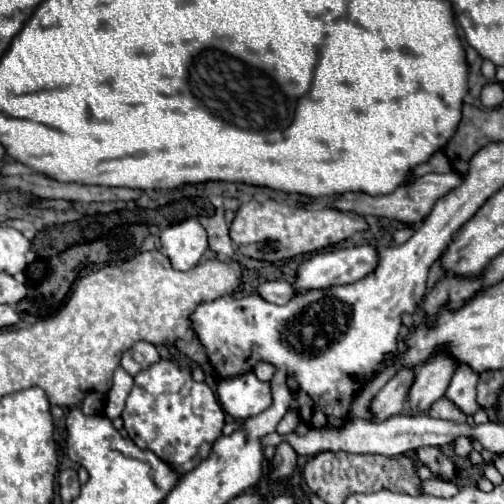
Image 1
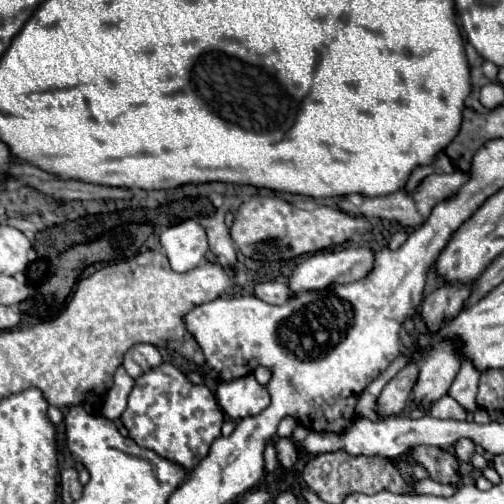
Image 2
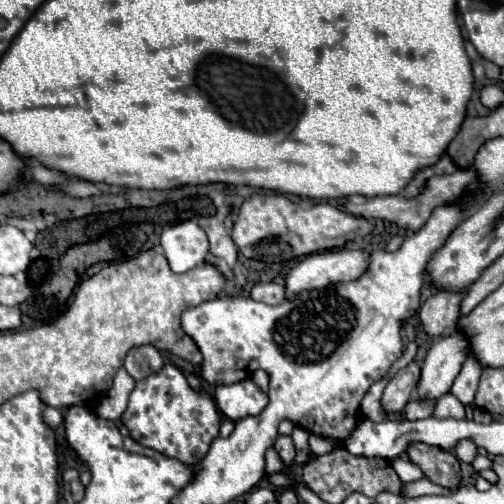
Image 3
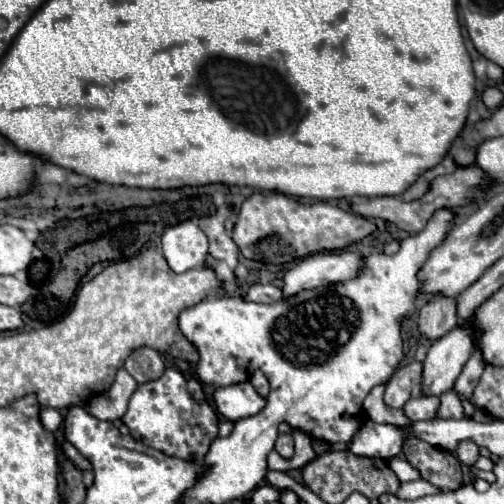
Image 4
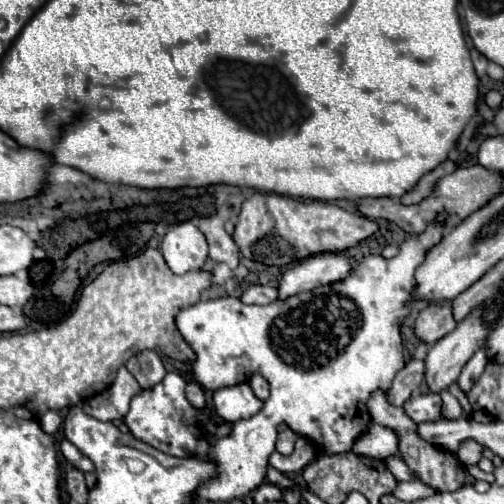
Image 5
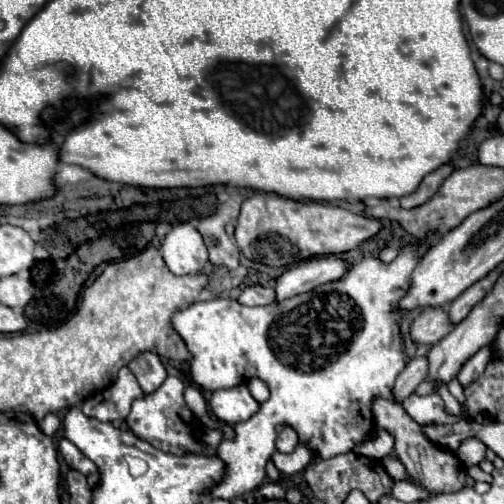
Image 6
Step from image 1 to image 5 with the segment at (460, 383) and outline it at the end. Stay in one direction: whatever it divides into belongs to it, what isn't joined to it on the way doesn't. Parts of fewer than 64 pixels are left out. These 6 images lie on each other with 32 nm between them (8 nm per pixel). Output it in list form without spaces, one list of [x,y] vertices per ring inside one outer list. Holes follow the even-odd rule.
[[[480,348],[462,368],[460,376],[458,376],[458,384],[464,392],[468,392],[472,388],[472,384],[480,378],[480,374],[484,372],[484,366],[488,364],[488,354],[484,352],[484,348]]]

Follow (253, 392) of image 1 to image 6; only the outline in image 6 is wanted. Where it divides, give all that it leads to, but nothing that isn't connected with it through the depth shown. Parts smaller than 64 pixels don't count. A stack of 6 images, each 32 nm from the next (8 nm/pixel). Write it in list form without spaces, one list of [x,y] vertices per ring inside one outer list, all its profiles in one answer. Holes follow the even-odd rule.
[[[246,384],[226,388],[226,390],[216,390],[210,398],[212,414],[230,426],[236,426],[238,422],[248,420],[258,408],[260,404],[252,398]]]

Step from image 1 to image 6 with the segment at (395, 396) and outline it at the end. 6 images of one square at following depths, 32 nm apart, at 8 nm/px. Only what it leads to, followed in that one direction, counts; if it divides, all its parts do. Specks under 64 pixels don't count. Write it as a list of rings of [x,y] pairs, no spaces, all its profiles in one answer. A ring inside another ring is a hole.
[[[426,356],[412,358],[396,380],[396,386],[394,386],[396,400],[404,400],[406,396],[410,396],[416,390],[416,386],[422,380],[426,380],[426,376],[428,376],[428,358]]]

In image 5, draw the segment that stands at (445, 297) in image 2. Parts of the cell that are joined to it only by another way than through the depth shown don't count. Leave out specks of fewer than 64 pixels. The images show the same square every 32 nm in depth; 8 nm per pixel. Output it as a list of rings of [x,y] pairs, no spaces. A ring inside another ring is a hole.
[[[448,302],[430,304],[418,314],[414,322],[414,336],[420,342],[434,344],[440,338],[444,338],[448,332],[452,332],[454,328],[456,328],[456,320],[452,316],[450,304]]]

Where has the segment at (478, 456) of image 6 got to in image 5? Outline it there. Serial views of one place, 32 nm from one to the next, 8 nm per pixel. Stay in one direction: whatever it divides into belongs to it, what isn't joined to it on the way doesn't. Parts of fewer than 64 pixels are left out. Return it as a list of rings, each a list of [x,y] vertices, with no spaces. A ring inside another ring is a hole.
[[[464,440],[456,452],[456,456],[460,458],[460,462],[464,466],[472,466],[478,464],[478,460],[482,458],[482,444],[476,444],[476,440]]]

